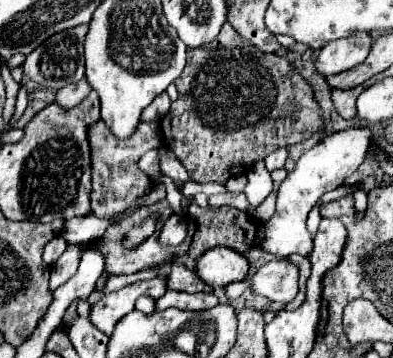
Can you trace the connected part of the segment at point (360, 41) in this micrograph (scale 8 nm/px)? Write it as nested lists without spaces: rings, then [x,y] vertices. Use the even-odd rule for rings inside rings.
[[[369,33],[351,35],[347,39],[337,39],[333,43],[327,43],[319,51],[319,57],[315,59],[315,71],[325,77],[337,75],[341,71],[353,69],[355,65],[363,63],[369,51],[371,51]]]

